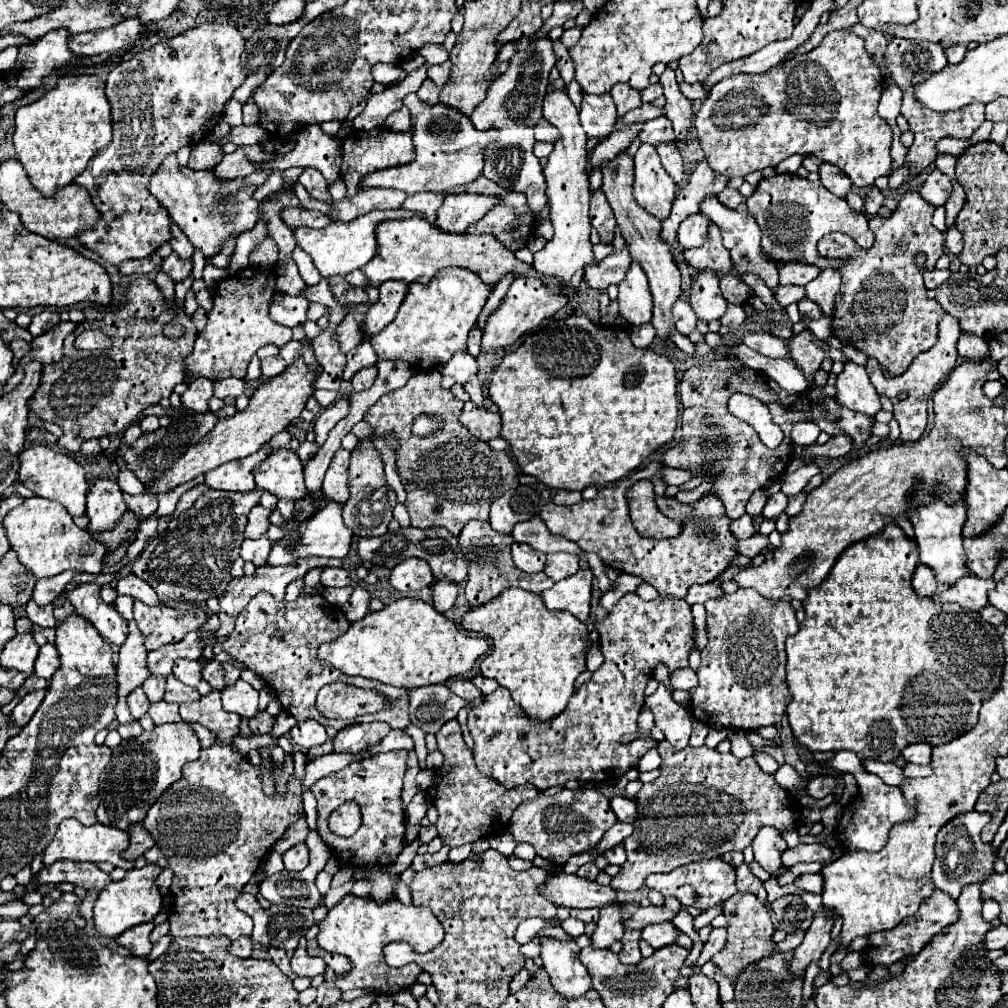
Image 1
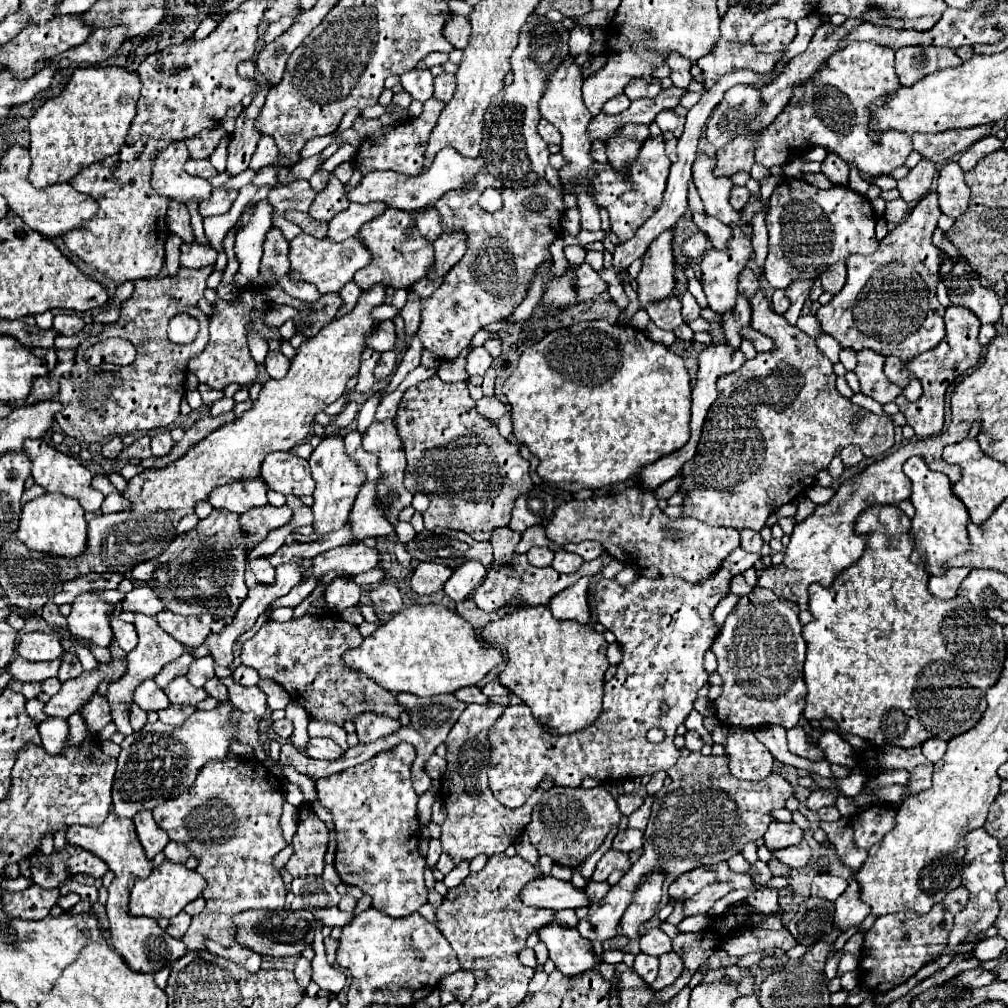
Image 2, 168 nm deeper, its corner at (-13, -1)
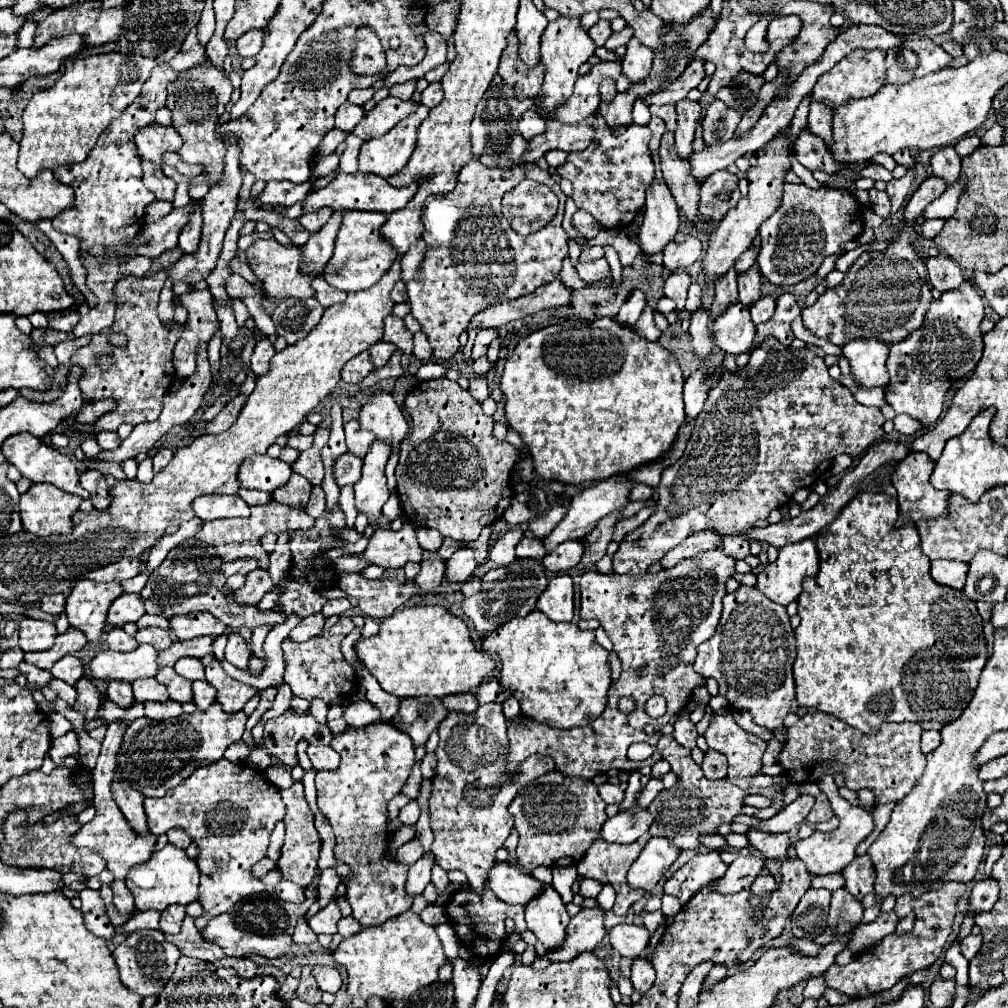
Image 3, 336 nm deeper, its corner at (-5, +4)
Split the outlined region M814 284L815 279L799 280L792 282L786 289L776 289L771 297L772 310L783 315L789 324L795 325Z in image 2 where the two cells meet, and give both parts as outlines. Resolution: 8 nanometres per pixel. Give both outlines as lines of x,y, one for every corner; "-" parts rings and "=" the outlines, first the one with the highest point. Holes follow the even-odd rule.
815,279
810,281
799,280
792,282
790,286
786,288
787,296
790,299
790,306
783,316
789,324
795,325
797,322
797,319
801,315
801,309
804,307
803,304
809,299
809,292
811,292
814,284
=
776,289
772,292
771,307
772,310
777,314
785,314
786,310
789,309
790,299
787,296
786,289

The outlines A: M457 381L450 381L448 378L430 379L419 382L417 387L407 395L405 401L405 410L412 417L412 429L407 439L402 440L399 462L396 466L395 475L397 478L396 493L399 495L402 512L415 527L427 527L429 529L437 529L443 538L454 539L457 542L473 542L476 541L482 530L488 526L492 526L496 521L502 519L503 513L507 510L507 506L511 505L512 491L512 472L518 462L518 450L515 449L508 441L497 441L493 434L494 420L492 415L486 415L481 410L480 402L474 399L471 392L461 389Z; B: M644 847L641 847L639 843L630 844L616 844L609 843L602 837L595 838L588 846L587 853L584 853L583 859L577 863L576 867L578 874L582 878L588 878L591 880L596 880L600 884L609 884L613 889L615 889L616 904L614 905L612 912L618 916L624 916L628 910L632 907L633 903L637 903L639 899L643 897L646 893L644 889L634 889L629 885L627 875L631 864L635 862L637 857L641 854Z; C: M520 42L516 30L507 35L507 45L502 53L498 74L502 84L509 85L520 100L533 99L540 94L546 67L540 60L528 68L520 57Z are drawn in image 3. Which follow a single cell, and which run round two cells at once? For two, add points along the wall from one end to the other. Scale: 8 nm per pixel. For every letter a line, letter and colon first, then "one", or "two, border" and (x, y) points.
A: one
B: one
C: one

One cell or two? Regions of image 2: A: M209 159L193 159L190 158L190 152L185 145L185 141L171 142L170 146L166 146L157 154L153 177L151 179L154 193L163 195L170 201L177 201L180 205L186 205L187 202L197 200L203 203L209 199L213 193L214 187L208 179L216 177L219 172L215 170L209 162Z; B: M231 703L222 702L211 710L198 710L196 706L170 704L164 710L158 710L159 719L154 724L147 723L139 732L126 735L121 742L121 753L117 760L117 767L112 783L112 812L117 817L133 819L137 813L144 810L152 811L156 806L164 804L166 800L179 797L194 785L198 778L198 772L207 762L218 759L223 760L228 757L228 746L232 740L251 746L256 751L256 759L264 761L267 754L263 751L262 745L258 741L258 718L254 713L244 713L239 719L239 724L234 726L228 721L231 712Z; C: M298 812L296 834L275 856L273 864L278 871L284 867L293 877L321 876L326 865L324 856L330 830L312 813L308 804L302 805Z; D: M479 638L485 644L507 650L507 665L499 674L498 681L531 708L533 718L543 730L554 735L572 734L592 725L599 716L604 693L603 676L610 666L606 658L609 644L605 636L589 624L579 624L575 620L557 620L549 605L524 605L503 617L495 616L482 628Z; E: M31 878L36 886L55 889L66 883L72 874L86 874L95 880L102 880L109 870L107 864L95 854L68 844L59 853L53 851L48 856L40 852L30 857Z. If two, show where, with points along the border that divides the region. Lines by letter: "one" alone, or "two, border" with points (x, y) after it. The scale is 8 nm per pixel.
A: two, border (190, 158), (183, 167), (189, 173), (207, 179)
B: two, border (196, 709), (178, 726), (158, 721)
C: two, border (290, 842), (293, 852), (284, 864), (284, 867)
D: one
E: one

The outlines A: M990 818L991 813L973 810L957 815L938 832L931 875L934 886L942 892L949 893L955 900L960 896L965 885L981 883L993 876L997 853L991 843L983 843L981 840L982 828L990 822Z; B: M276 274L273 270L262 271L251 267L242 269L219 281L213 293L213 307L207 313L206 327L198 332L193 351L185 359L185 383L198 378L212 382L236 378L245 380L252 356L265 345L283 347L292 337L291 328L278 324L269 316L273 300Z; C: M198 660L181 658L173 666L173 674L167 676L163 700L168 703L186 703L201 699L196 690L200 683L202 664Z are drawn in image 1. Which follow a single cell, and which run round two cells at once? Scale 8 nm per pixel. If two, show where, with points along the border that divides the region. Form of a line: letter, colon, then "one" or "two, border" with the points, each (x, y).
A: one
B: one
C: two, border (173, 673), (184, 684), (195, 688)

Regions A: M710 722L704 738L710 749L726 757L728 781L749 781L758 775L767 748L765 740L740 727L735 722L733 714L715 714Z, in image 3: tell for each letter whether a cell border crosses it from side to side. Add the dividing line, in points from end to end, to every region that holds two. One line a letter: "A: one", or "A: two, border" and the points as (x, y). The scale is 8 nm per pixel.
A: one

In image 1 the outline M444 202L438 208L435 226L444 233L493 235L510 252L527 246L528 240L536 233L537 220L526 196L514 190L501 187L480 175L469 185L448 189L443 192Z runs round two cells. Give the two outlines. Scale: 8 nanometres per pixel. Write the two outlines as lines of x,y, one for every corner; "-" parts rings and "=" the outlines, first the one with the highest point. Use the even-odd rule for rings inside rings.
480,175
474,179
472,183
469,183
469,185
446,190
443,192
443,196
464,193
495,196
499,199
498,204
494,205
493,209
490,209
489,212
486,212
485,217
482,217
482,219
476,221
476,223
473,223
473,225
470,225
470,227
466,229
466,234
493,235
498,241
503,243
510,252
516,252
526,247
528,240
536,233
538,221
533,217
533,212
532,209
530,209
528,200
522,193
501,187
501,185
497,185
490,179
484,177
484,175
=
450,194
438,208
435,226
444,233
461,234
498,204
498,197
480,194

